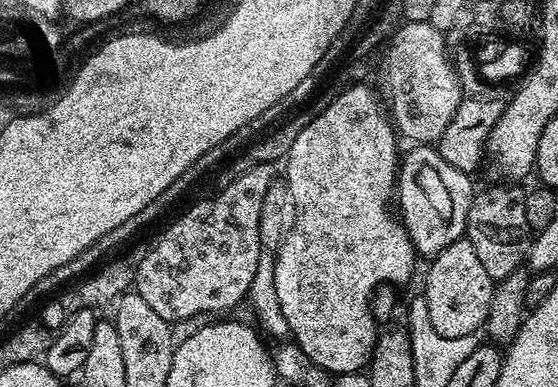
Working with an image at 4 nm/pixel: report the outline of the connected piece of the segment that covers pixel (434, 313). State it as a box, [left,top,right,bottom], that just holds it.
[425,239,495,339]

